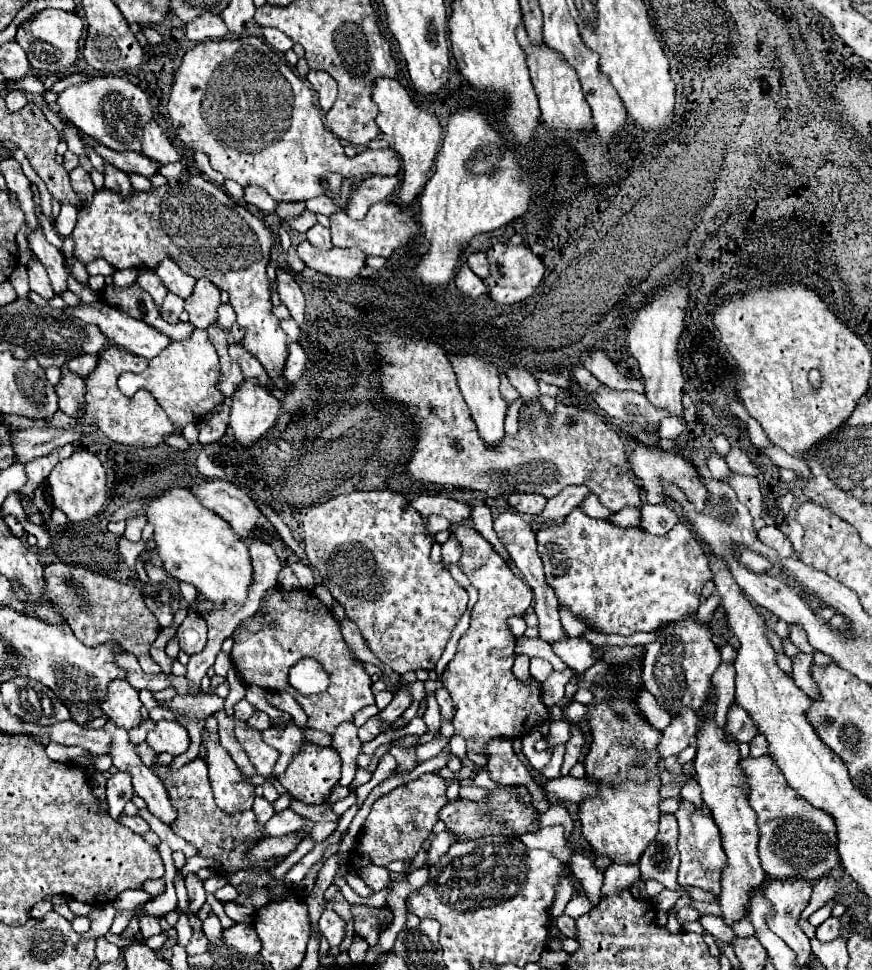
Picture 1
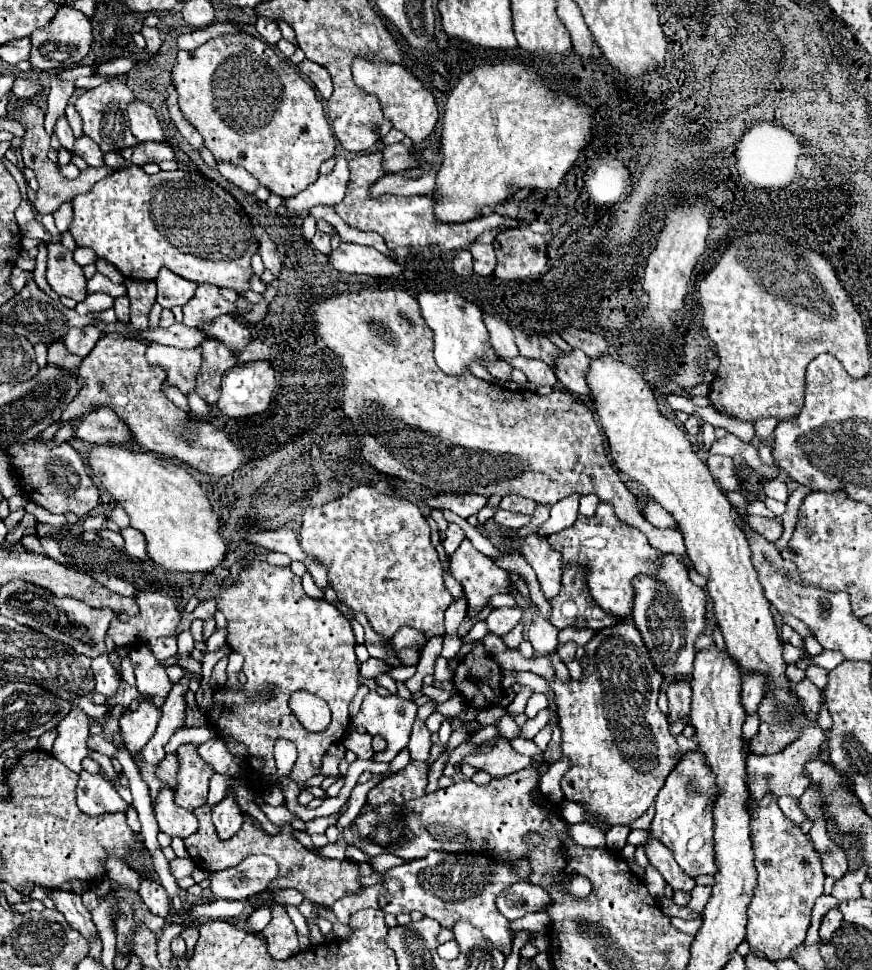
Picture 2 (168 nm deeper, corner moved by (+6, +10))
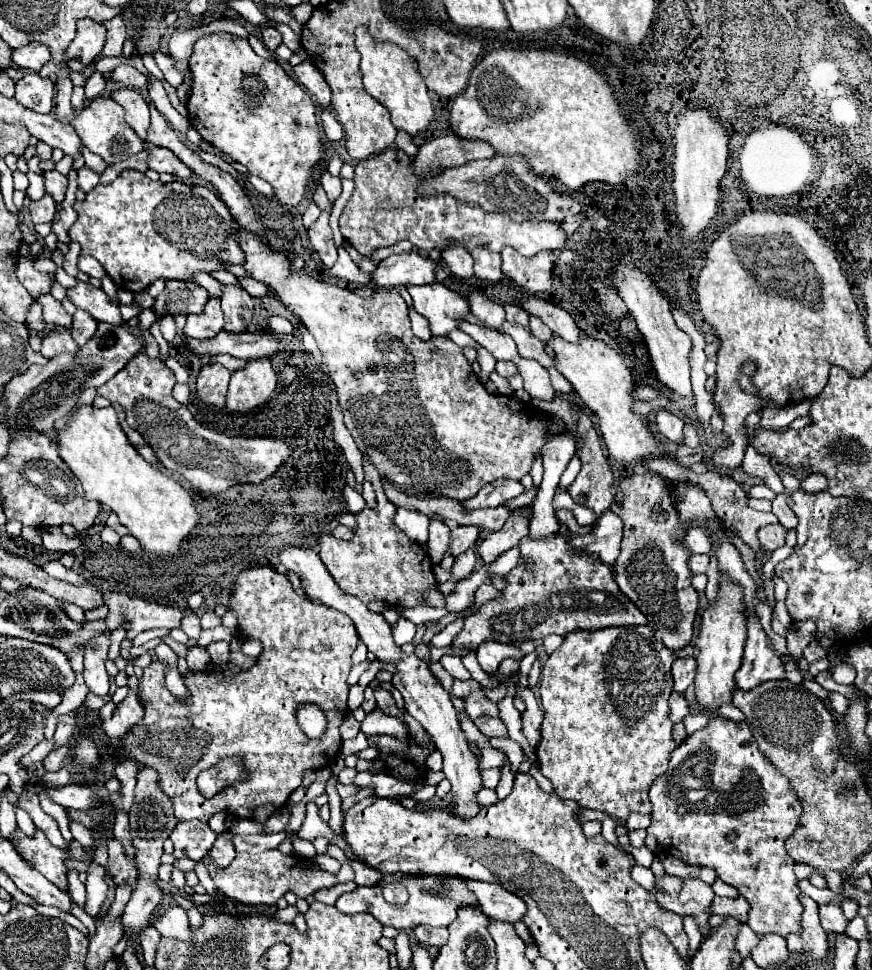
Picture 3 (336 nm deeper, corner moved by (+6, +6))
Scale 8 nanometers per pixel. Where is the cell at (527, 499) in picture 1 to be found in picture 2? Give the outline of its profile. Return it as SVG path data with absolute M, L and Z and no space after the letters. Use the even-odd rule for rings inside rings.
M506 495L500 501L502 509L510 509L510 511L518 511L518 513L534 513L538 503L534 503L532 499L520 497L520 495Z

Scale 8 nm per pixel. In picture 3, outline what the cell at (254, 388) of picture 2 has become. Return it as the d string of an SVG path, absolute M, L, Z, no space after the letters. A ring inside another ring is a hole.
M252 359L246 363L244 369L238 369L232 373L230 387L226 393L226 405L232 411L250 411L250 409L262 405L272 395L274 389L276 389L276 373L272 371L270 361L268 359Z

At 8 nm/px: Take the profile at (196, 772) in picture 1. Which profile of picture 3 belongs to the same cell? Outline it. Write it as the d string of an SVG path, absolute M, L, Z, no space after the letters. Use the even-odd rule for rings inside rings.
M278 849L264 851L260 855L236 853L236 859L232 861L232 865L226 867L226 869L220 869L220 871L210 861L210 855L206 855L202 861L208 867L208 871L210 871L216 887L220 891L224 891L226 897L242 901L242 903L248 903L248 905L260 905L260 903L264 903L264 905L276 905L276 901L284 893L288 893L288 891L296 893L298 897L308 897L308 895L312 895L318 889L334 887L338 883L336 875L318 869L312 861L308 861L304 857L298 857L298 855L286 857Z

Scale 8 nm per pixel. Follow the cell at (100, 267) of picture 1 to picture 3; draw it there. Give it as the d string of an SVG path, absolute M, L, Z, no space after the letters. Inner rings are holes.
M70 243L68 245L70 249L68 249L68 253L64 255L64 271L68 273L68 275L72 275L72 277L76 277L78 275L78 267L76 267L76 261L78 261L78 255L80 255L80 245L78 243Z

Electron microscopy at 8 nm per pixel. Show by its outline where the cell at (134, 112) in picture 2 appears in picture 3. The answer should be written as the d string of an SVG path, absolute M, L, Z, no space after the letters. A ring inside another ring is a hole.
M118 89L110 95L118 105L124 107L126 113L126 123L138 133L138 137L146 139L146 129L150 125L150 111L148 103L136 89Z

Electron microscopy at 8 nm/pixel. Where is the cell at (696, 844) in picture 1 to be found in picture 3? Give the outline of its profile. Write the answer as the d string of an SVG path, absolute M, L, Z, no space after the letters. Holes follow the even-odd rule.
M718 717L710 719L704 729L688 735L674 749L668 771L652 783L650 801L654 807L648 833L656 835L664 851L686 865L710 867L724 883L734 885L752 905L748 927L758 937L764 933L786 937L788 933L800 931L800 889L796 887L794 861L786 853L784 841L794 833L798 817L802 815L802 805L796 791L790 787L790 781L758 751L758 745L744 721L736 723L726 717ZM732 831L736 833L734 841L728 839Z

